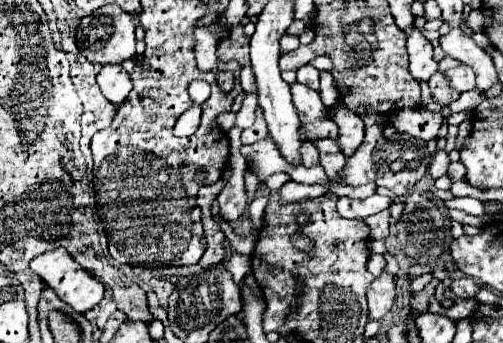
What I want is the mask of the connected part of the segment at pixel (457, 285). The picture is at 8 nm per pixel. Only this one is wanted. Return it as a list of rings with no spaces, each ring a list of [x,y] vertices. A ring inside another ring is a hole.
[[[459,278],[459,280],[453,280],[451,284],[451,292],[459,298],[475,298],[479,290],[481,286],[473,278]]]

